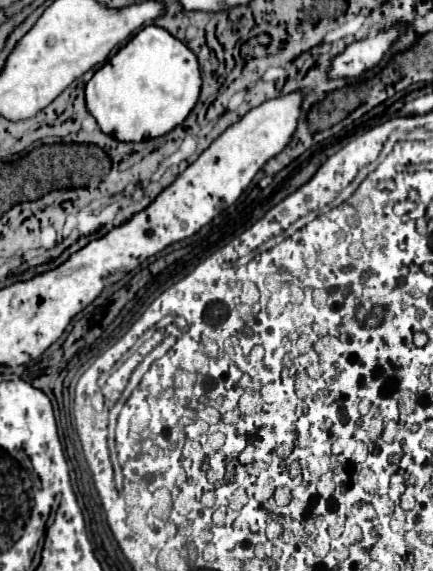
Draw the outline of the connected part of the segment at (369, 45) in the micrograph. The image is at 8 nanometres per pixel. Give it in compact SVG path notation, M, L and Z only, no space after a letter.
M390 27L374 37L366 37L362 41L352 43L346 51L332 59L330 77L360 77L364 71L374 67L382 55L390 49L390 45L398 39L400 29Z

